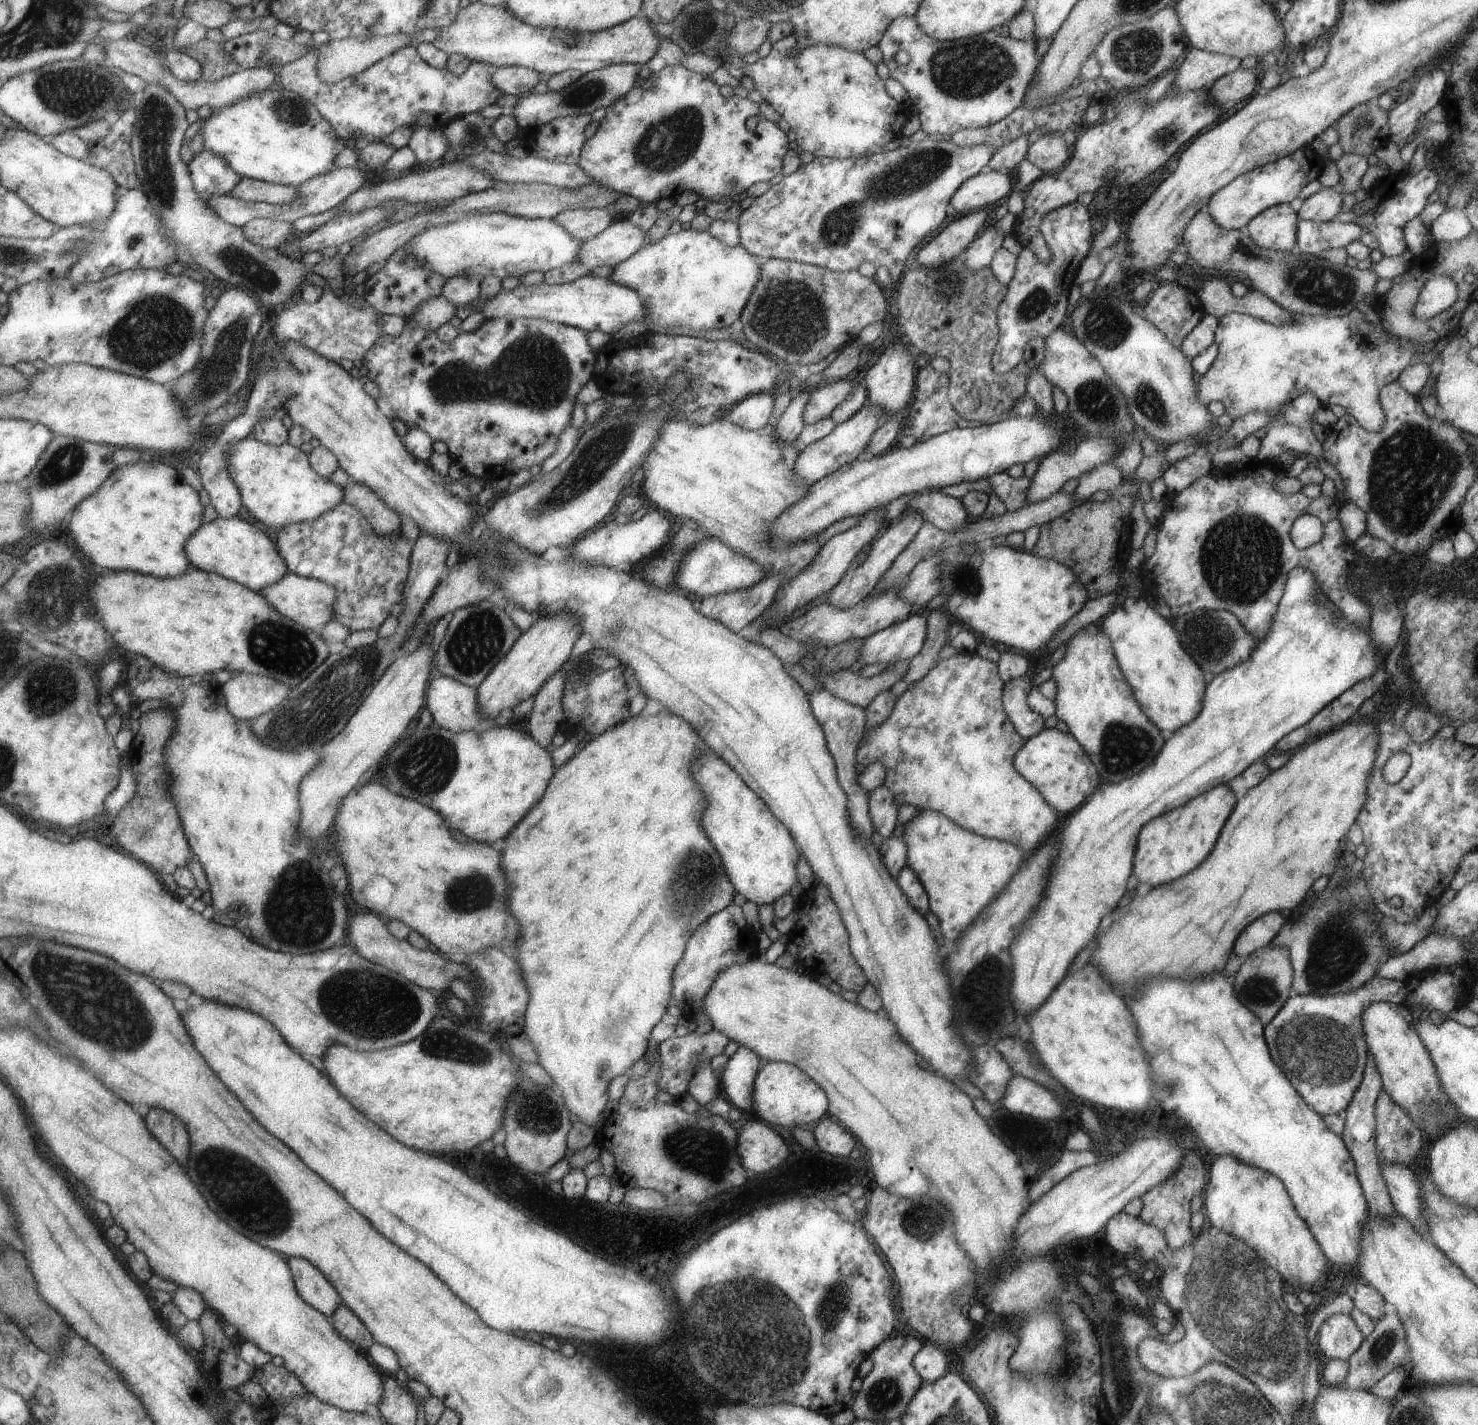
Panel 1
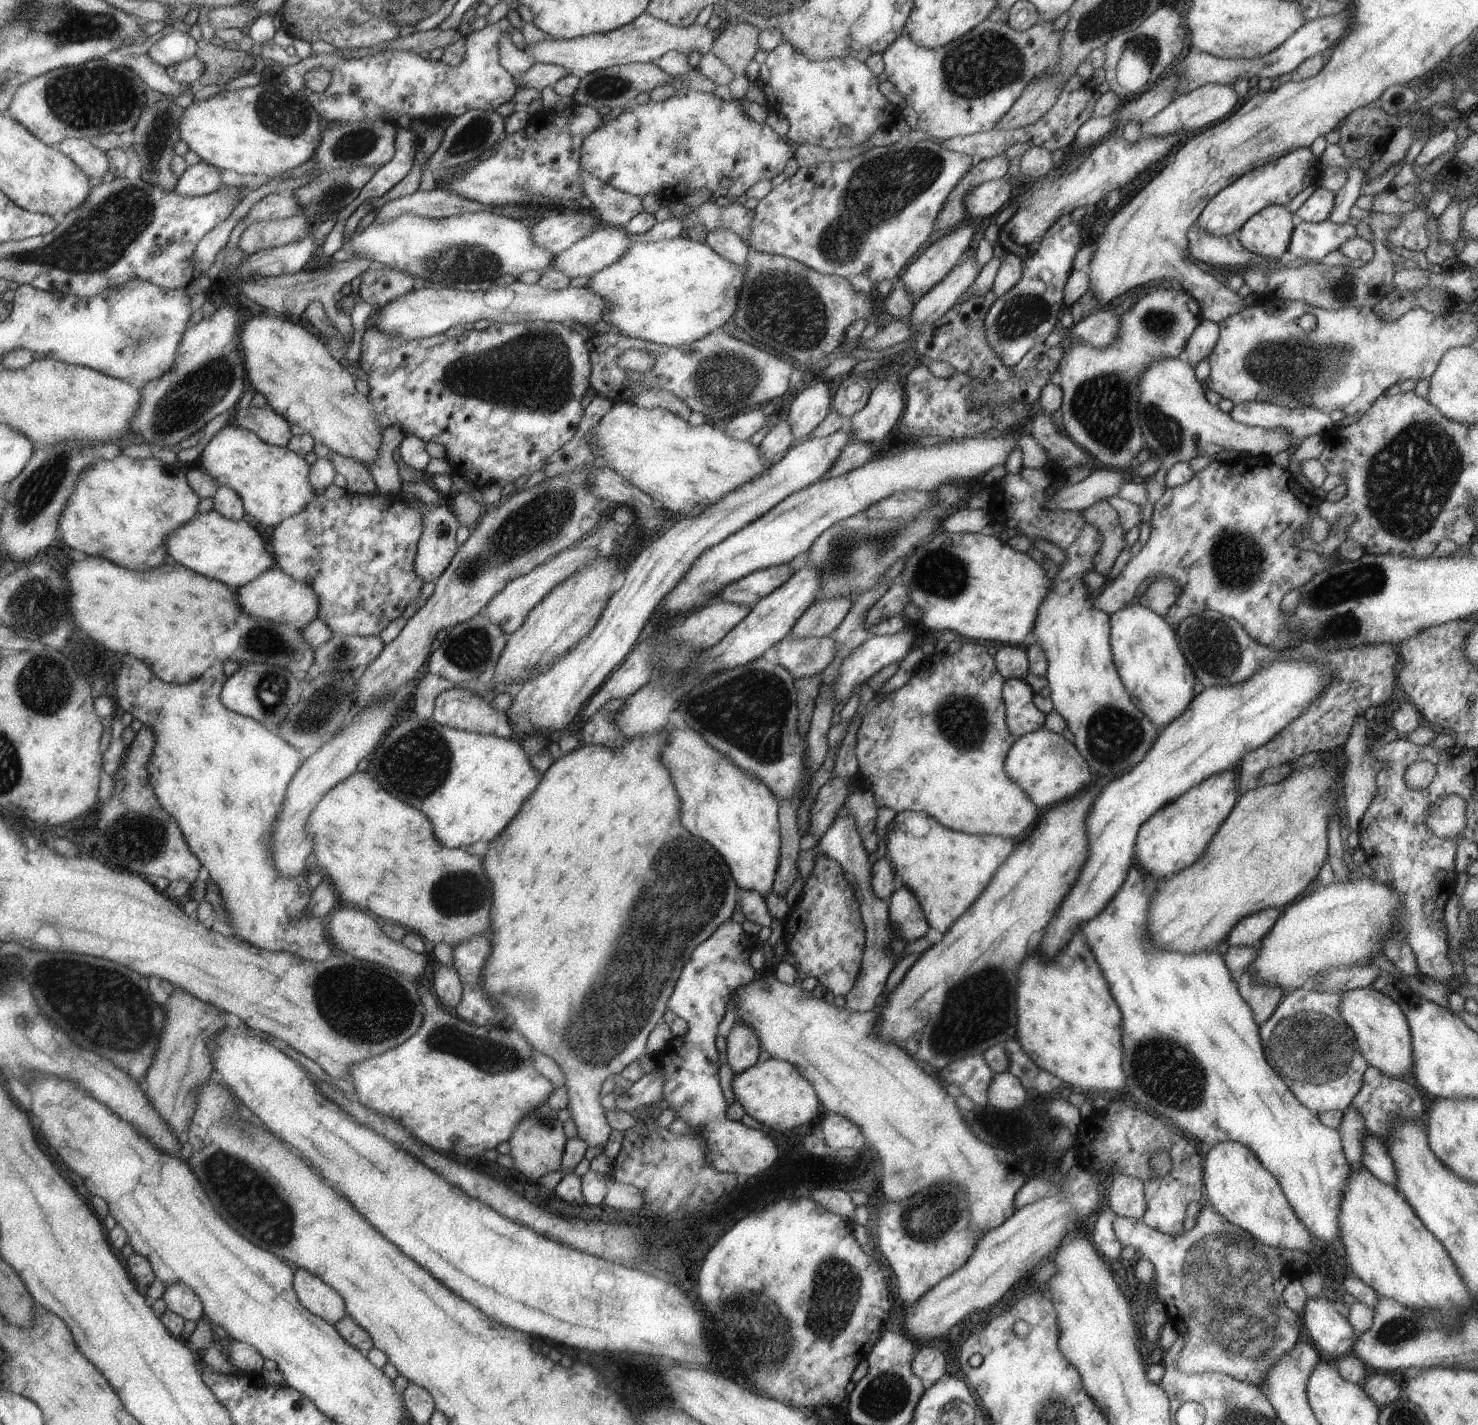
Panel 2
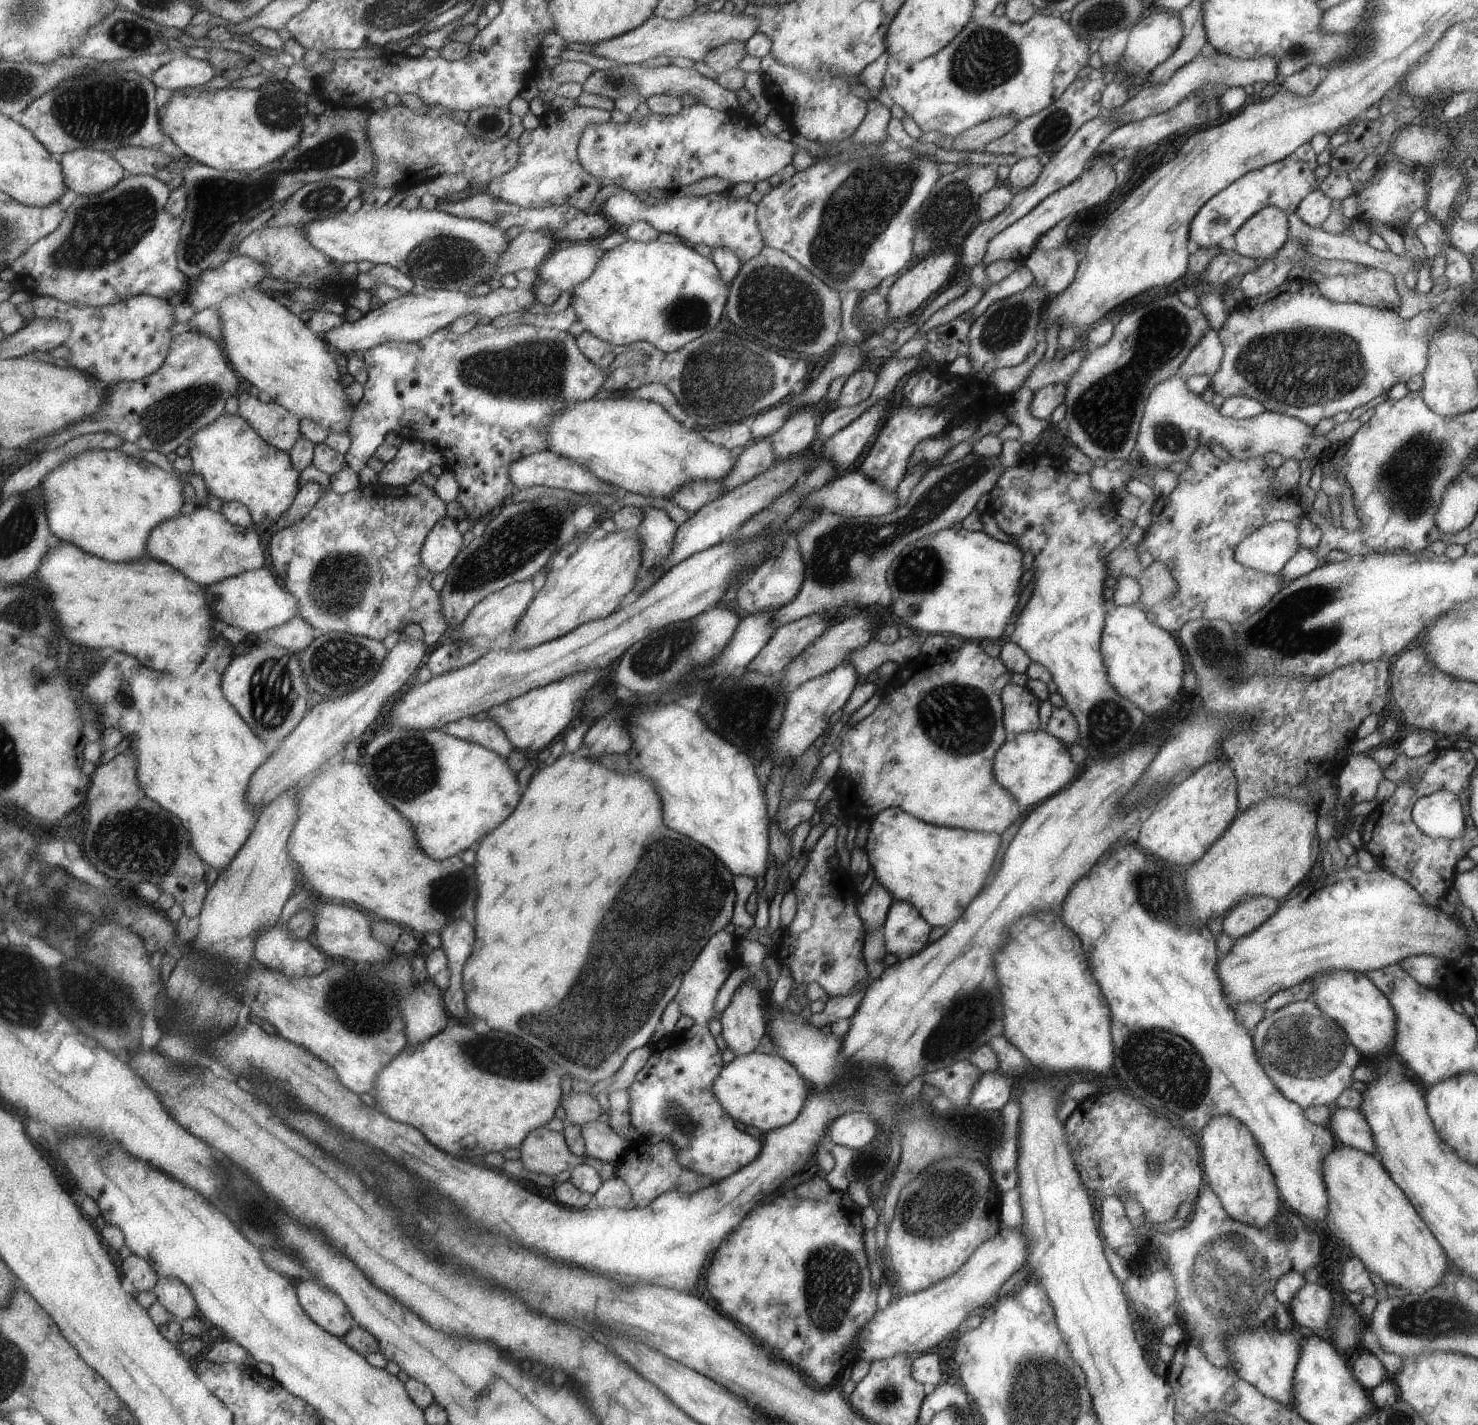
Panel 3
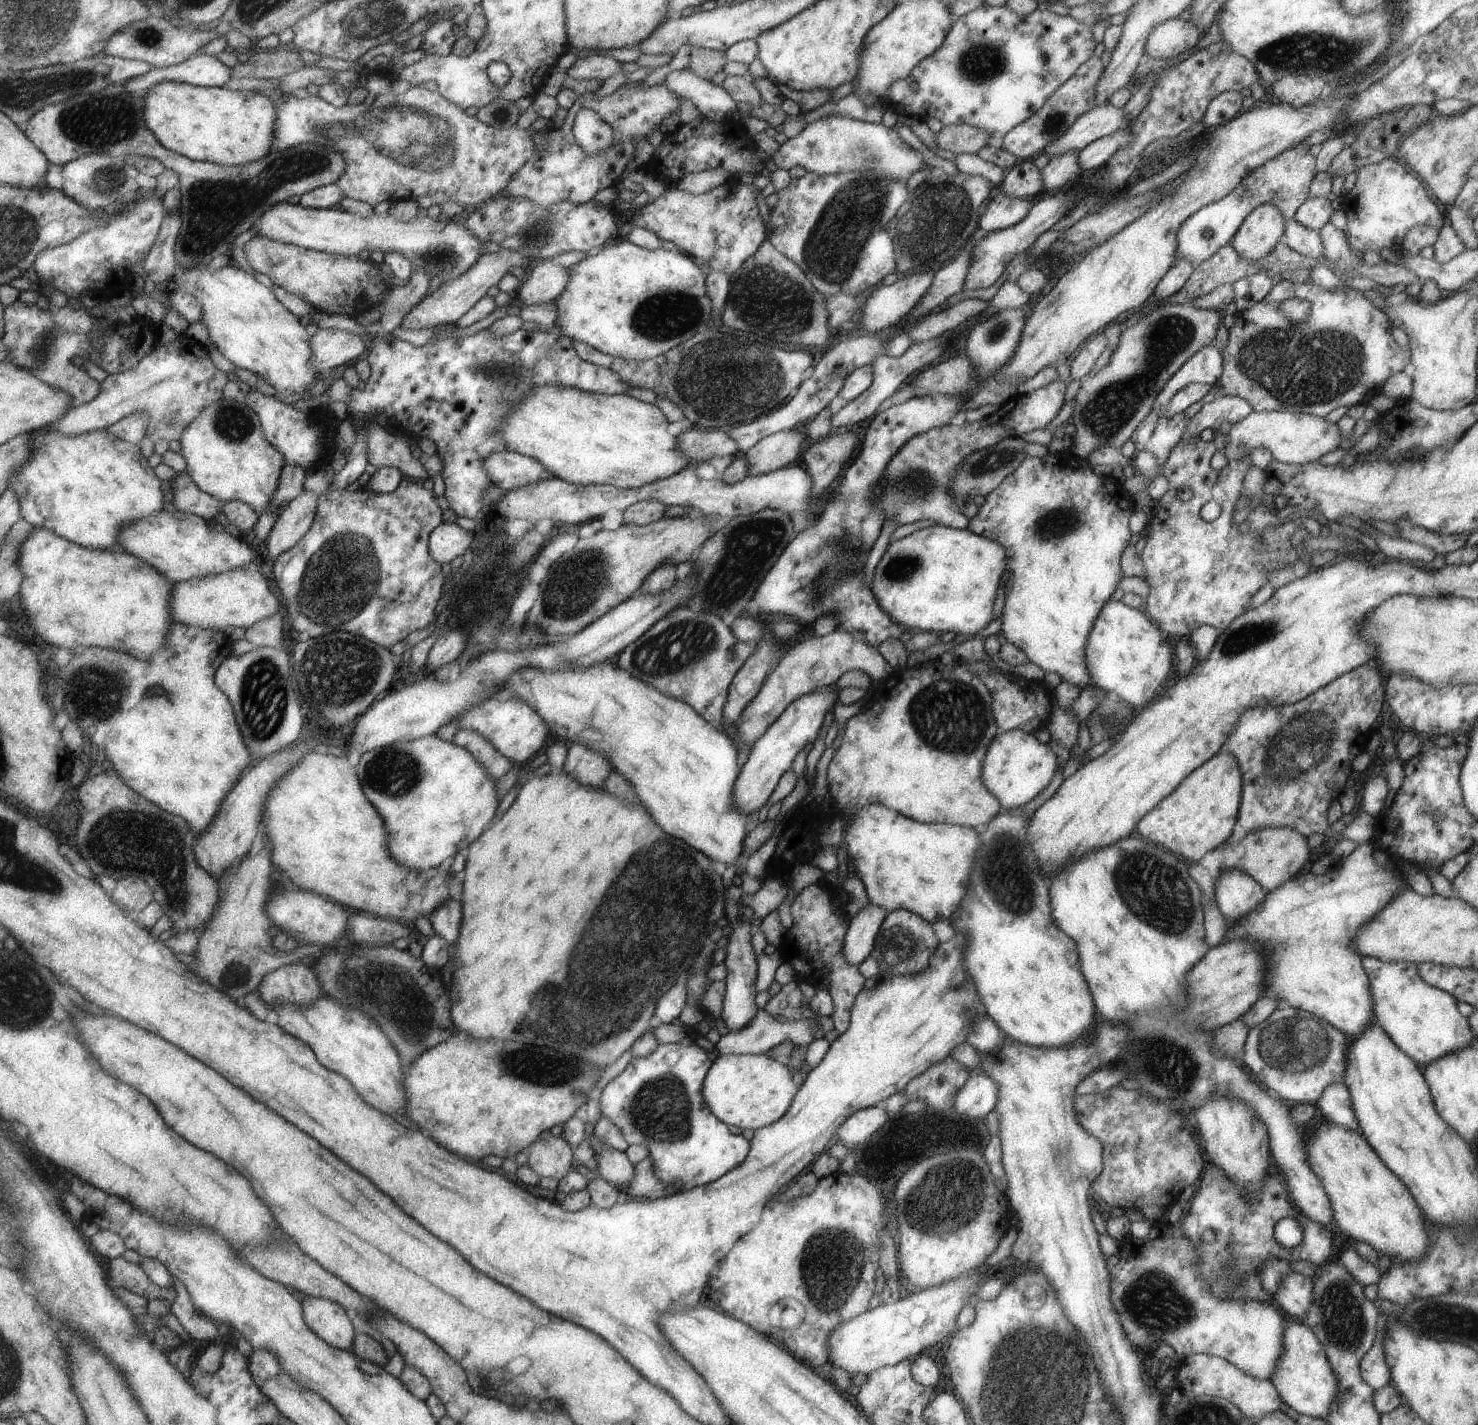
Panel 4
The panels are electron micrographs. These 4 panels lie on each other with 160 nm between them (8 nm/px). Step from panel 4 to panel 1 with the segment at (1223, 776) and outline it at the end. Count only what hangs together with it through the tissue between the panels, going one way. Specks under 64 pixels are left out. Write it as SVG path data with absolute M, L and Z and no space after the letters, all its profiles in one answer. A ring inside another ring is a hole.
M1222 784L1207 792L1201 792L1180 807L1148 820L1147 824L1139 829L1136 838L1133 858L1135 878L1149 886L1159 886L1193 870L1197 864L1201 864L1201 860L1205 860L1205 856L1213 848L1221 824L1227 820L1235 803L1231 787Z

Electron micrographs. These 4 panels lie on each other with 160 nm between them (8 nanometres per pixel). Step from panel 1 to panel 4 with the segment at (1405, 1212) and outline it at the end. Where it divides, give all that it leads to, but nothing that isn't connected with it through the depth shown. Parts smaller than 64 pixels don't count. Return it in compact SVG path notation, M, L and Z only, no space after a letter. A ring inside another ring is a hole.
M1335 1081L1327 1084L1317 1098L1315 1105L1319 1106L1319 1110L1327 1120L1360 1133L1351 1103L1345 1083Z

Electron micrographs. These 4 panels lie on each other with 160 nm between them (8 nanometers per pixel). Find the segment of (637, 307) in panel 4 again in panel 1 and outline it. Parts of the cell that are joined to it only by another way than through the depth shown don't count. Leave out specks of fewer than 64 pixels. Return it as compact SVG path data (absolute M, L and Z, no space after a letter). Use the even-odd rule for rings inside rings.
M688 229L666 234L653 243L644 245L629 258L612 267L612 273L607 278L615 284L629 287L640 296L649 330L664 331L685 326L697 331L729 327L734 320L740 318L740 312L759 277L760 260L757 262L757 259L753 259L741 244L730 247L715 240L707 231Z

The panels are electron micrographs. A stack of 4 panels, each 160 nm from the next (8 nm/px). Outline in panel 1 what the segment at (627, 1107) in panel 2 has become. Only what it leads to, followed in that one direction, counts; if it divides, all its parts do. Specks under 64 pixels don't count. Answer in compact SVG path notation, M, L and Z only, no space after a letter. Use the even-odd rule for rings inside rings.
M711 1029L705 1034L687 1033L682 1037L675 1034L658 1044L660 1059L656 1087L667 1091L673 1098L679 1098L692 1075L690 1060L693 1055L704 1054L709 1060L721 1053L729 1039L718 1030Z

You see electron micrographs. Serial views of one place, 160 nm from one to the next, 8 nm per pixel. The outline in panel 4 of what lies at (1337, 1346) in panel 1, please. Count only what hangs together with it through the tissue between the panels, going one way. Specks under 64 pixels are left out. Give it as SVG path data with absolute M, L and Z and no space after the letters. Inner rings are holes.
M1289 1271L1279 1281L1273 1294L1274 1304L1293 1318L1301 1318L1308 1307L1311 1296L1312 1278Z

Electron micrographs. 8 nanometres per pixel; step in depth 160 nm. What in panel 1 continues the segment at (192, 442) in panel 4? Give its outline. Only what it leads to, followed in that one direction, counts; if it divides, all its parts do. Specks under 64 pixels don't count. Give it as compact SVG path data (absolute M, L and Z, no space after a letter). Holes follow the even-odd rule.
M253 436L233 443L228 450L228 471L233 477L240 501L257 522L271 528L281 528L288 524L300 523L317 518L322 512L342 501L342 488L333 481L313 472L306 455L300 448L287 444L270 445L262 443Z

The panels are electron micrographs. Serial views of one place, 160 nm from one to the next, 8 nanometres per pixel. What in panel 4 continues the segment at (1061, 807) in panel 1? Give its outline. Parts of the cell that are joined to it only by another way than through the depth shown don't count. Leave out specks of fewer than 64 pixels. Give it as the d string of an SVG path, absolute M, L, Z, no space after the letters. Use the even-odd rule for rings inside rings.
M1011 729L1000 731L989 741L981 766L983 786L999 801L1001 810L1022 807L1043 790L1055 772L1055 754L1048 744L1040 743L1033 733Z

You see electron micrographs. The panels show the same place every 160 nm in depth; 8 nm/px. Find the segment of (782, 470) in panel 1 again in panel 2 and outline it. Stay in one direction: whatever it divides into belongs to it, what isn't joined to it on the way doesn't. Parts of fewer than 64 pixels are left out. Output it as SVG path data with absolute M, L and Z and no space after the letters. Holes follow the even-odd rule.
M630 401L614 403L611 409L601 416L599 422L589 430L589 436L591 436L592 455L595 458L601 458L601 464L605 469L616 471L621 478L633 484L634 488L649 496L655 508L663 508L673 514L683 513L689 506L699 506L705 510L727 492L741 488L741 484L765 472L771 464L775 464L782 457L777 454L771 460L763 458L757 450L758 445L751 444L749 440L733 440L725 436L723 428L716 422L691 426L687 421L667 410L637 408Z

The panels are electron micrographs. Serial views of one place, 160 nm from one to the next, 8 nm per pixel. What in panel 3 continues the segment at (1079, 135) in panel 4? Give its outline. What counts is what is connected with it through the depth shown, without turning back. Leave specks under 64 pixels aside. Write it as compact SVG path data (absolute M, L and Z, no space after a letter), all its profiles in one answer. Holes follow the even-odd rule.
M1223 53L1212 54L1208 57L1197 55L1191 62L1176 70L1165 84L1142 88L1115 110L1097 117L1109 118L1114 121L1117 127L1120 127L1165 112L1203 85L1214 84L1227 88L1243 87L1246 84L1252 85L1253 82L1257 81L1266 82L1266 84L1276 82L1276 64L1276 59L1268 56L1262 56L1258 59L1234 59Z

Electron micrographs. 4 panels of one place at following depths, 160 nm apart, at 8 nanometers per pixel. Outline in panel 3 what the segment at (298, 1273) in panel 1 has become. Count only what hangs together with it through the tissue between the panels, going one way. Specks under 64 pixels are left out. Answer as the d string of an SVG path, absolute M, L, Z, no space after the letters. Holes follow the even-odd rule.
M305 1279L295 1287L301 1308L321 1330L342 1339L355 1325L343 1301L325 1285Z

